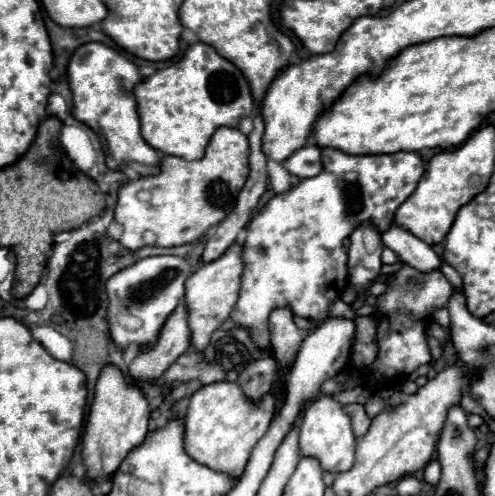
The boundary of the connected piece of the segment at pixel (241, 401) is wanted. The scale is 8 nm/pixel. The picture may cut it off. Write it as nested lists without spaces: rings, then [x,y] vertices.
[[[216,382],[202,386],[190,398],[184,414],[184,450],[196,462],[214,472],[240,478],[254,444],[266,434],[276,412],[276,398],[266,394],[258,404],[252,404],[236,382]]]

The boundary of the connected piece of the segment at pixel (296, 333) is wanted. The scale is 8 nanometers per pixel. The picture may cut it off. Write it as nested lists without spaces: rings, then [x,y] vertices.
[[[278,306],[270,314],[270,338],[272,352],[280,366],[288,366],[294,362],[298,348],[304,340],[300,330],[294,324],[294,312],[288,306]]]

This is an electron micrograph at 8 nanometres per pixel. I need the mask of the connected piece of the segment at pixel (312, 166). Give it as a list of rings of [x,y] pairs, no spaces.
[[[308,144],[300,150],[296,150],[286,162],[284,168],[298,176],[298,178],[312,178],[318,172],[322,172],[322,156],[320,156],[320,148],[316,144]]]

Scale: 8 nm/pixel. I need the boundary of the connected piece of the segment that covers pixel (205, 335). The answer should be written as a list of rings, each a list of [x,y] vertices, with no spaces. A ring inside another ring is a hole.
[[[234,244],[224,256],[210,264],[202,264],[188,280],[186,280],[186,308],[188,308],[188,328],[190,328],[190,350],[202,354],[202,350],[210,344],[210,336],[220,324],[230,316],[240,290],[240,274],[242,274],[242,258],[240,244]]]

